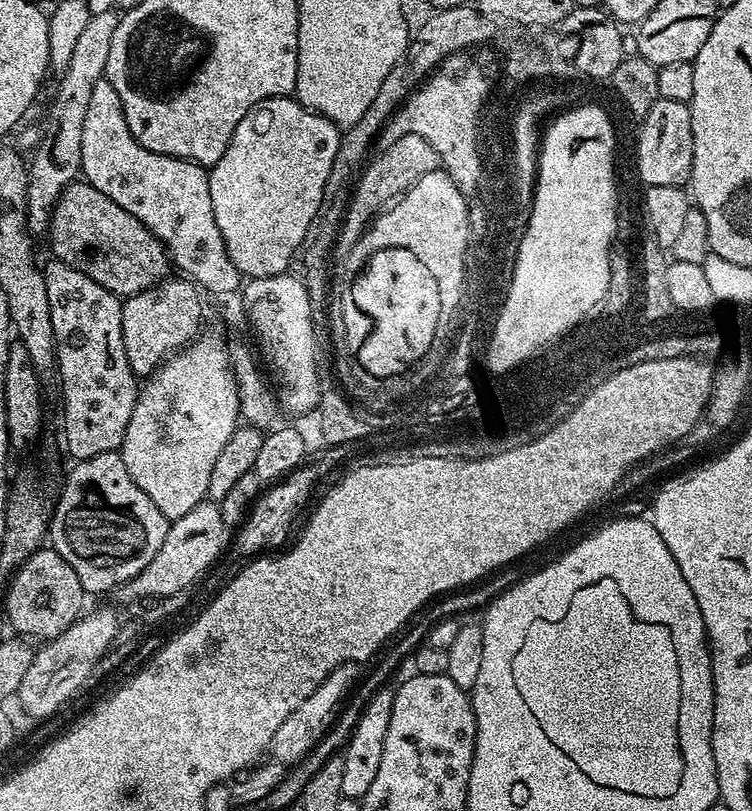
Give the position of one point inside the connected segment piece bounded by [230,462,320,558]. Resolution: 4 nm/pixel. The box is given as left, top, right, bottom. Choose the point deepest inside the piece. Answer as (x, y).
(268, 521)

